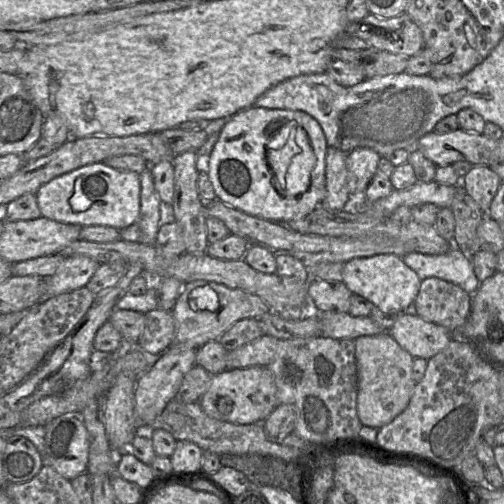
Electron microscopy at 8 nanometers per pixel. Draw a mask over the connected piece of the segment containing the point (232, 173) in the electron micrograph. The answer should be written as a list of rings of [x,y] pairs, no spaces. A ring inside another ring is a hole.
[[[251,106],[229,119],[203,167],[208,172],[216,200],[248,215],[286,225],[289,221],[305,217],[322,205],[326,194],[327,148],[320,124],[306,112]],[[288,121],[295,121],[306,131],[316,157],[308,190],[295,197],[285,197],[278,193],[266,158],[267,134],[269,135],[272,127],[279,127]]]

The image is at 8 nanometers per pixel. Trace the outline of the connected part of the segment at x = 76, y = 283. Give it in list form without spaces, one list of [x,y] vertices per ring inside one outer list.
[[[67,256],[53,275],[44,277],[37,305],[57,295],[86,287],[99,265],[87,256]]]

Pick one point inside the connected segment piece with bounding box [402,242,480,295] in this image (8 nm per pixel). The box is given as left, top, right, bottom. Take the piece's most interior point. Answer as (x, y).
(455, 266)

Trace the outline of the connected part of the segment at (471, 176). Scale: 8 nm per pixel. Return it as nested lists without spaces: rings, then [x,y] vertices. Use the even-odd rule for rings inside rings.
[[[473,166],[461,179],[458,186],[471,196],[487,215],[491,202],[496,195],[502,180],[489,166]]]

